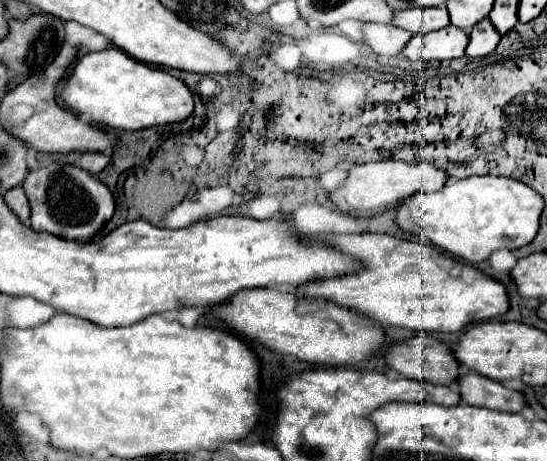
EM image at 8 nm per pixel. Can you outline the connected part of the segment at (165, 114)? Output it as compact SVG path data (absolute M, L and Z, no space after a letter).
M115 47L79 57L73 67L73 75L63 87L63 101L71 111L91 115L97 125L125 131L179 123L185 121L195 109L193 93L181 79L161 69L153 69Z

